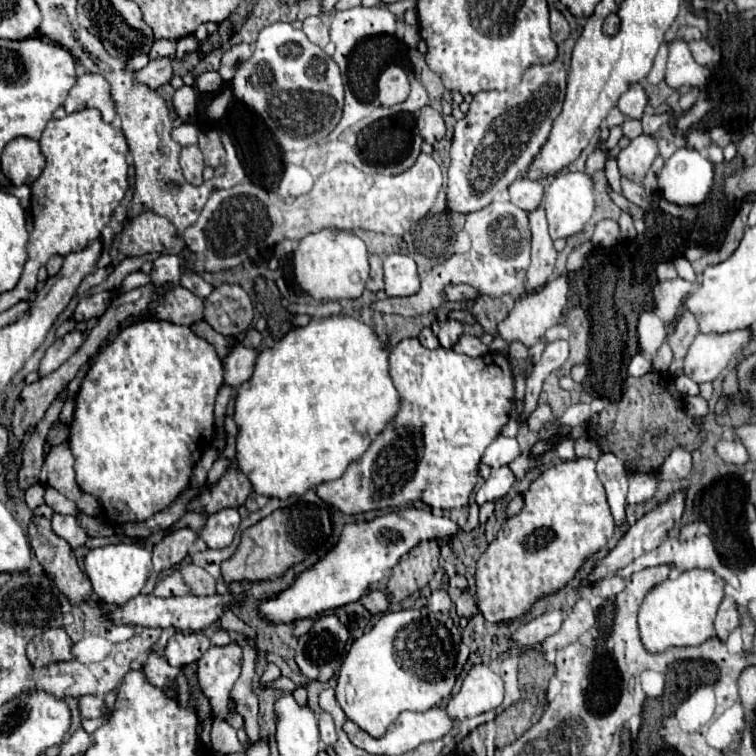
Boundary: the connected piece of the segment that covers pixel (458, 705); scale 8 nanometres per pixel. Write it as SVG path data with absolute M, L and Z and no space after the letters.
M475 665L463 681L461 691L449 701L447 713L453 719L467 719L497 709L503 703L505 685L499 673L487 665Z

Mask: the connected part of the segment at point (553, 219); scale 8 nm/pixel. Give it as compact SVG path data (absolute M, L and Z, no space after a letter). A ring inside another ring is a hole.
M561 173L557 175L551 185L545 191L545 213L549 221L549 235L553 239L567 239L583 229L583 225L589 221L595 209L595 197L593 197L593 185L591 179L585 173Z

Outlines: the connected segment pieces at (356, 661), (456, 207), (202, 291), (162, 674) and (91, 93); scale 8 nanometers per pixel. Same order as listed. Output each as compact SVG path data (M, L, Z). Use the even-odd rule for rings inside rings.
M429 607L407 609L397 613L385 613L379 623L353 641L337 677L335 697L345 711L345 715L357 723L371 737L379 739L385 735L387 727L403 711L427 711L441 703L441 699L451 695L455 685L455 673L459 673L469 657L469 649L461 641L461 629L453 623L449 615L433 613Z
M555 59L545 65L529 67L521 85L511 91L485 91L473 97L467 115L455 125L449 149L447 211L463 215L479 211L527 171L541 145L547 141L553 119L561 113L565 79L567 71L563 61Z
M183 271L183 275L181 275L181 287L189 289L193 295L197 295L201 299L205 299L213 291L213 287L199 273L193 273L193 271Z
M151 653L145 667L143 667L147 679L157 685L157 687L163 687L163 685L171 685L175 681L175 677L179 675L179 669L177 667L171 667L163 657Z
M85 73L77 79L77 83L69 91L69 97L65 99L63 107L67 113L73 113L73 111L79 111L85 107L95 107L101 111L101 115L107 123L111 123L117 115L115 101L111 97L111 87L109 87L107 79L101 75L93 75L93 73Z

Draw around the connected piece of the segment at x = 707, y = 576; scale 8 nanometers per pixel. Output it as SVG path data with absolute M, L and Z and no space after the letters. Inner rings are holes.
M709 569L683 571L677 579L667 579L653 587L639 609L639 631L649 653L663 653L671 647L695 647L715 635L713 621L723 599L723 579Z

